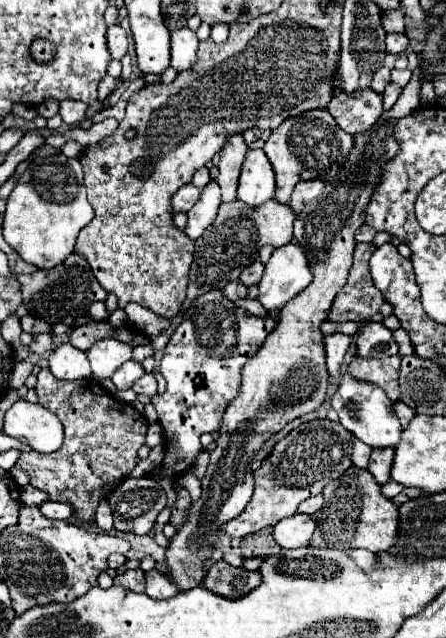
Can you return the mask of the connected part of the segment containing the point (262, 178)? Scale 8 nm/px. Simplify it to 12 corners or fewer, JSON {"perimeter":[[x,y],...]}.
{"perimeter":[[262,148],[248,150],[238,200],[260,206],[276,192],[276,178]]}

